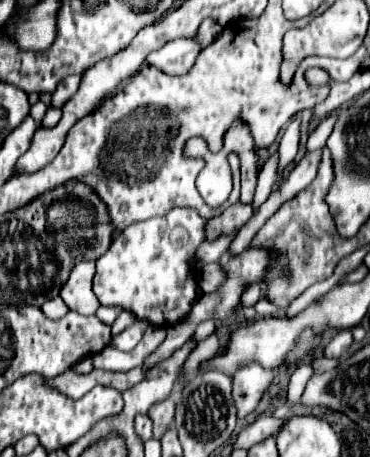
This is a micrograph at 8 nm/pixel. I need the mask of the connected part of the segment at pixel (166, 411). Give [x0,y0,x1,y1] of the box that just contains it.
[147,399,175,439]

